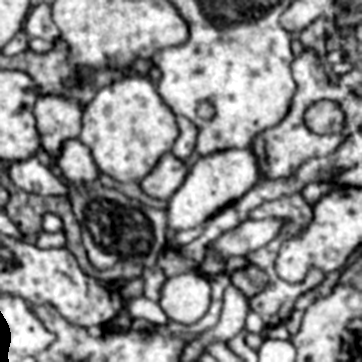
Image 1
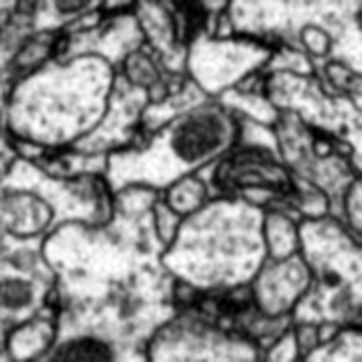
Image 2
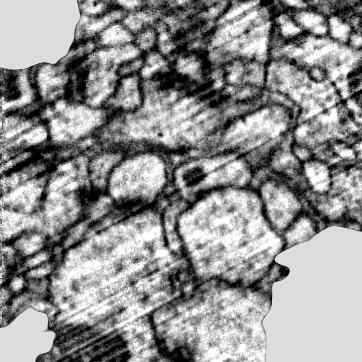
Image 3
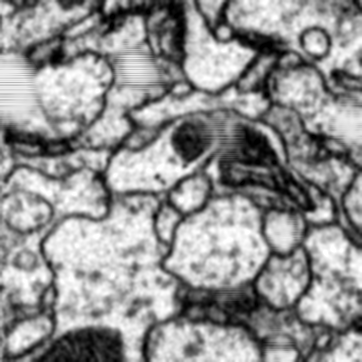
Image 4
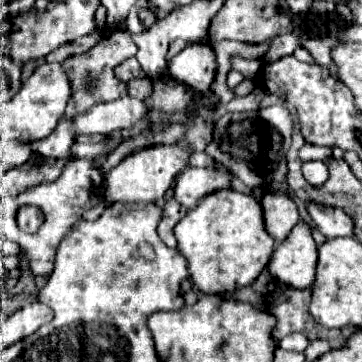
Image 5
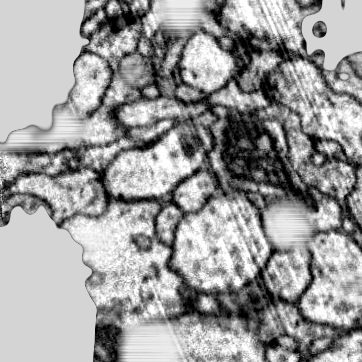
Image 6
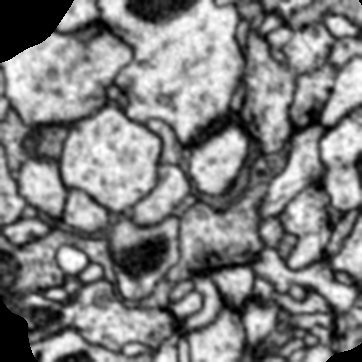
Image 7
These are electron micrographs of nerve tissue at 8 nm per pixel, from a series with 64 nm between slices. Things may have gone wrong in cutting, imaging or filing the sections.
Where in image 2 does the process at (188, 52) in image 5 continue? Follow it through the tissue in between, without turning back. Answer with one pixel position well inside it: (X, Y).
(216, 63)

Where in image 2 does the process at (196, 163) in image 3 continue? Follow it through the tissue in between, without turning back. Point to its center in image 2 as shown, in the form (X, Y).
(187, 196)

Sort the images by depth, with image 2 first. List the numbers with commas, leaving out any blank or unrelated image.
2, 4, 6, 1, 5, 7, 3

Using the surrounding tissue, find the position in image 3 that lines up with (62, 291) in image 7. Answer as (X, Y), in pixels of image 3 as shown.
(341, 155)

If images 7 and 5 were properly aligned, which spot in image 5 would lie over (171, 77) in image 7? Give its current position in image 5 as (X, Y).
(132, 273)

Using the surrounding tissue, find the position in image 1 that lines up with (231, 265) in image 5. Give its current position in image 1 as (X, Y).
(115, 109)

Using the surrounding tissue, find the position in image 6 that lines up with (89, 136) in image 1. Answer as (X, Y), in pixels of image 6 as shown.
(262, 243)

